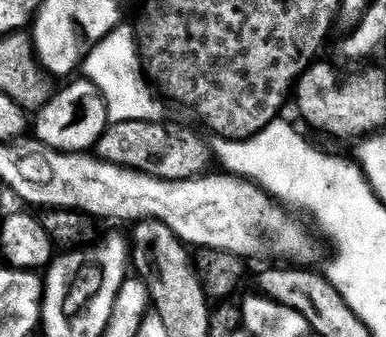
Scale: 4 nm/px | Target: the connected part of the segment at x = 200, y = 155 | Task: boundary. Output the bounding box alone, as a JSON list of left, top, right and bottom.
[94,121,212,181]

